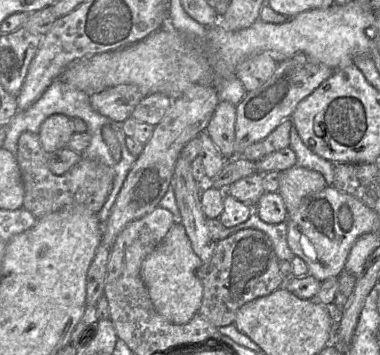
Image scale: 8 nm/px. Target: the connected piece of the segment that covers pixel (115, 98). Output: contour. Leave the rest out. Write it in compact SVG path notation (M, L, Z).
M122 84L90 95L91 106L101 115L116 122L124 122L145 97L133 84Z

